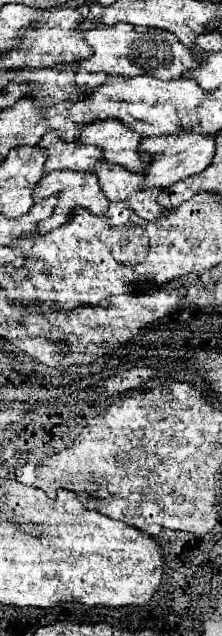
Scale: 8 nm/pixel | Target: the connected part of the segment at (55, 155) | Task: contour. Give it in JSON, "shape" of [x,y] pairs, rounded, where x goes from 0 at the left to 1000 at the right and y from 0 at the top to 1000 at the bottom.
{"shape":[[[248,204],[212,208],[176,223],[176,230],[221,236],[221,248],[203,255],[212,270],[284,267],[284,264],[419,270],[419,261],[473,252],[455,236],[437,236],[437,230],[401,230],[374,223],[293,223],[266,217]]]}

